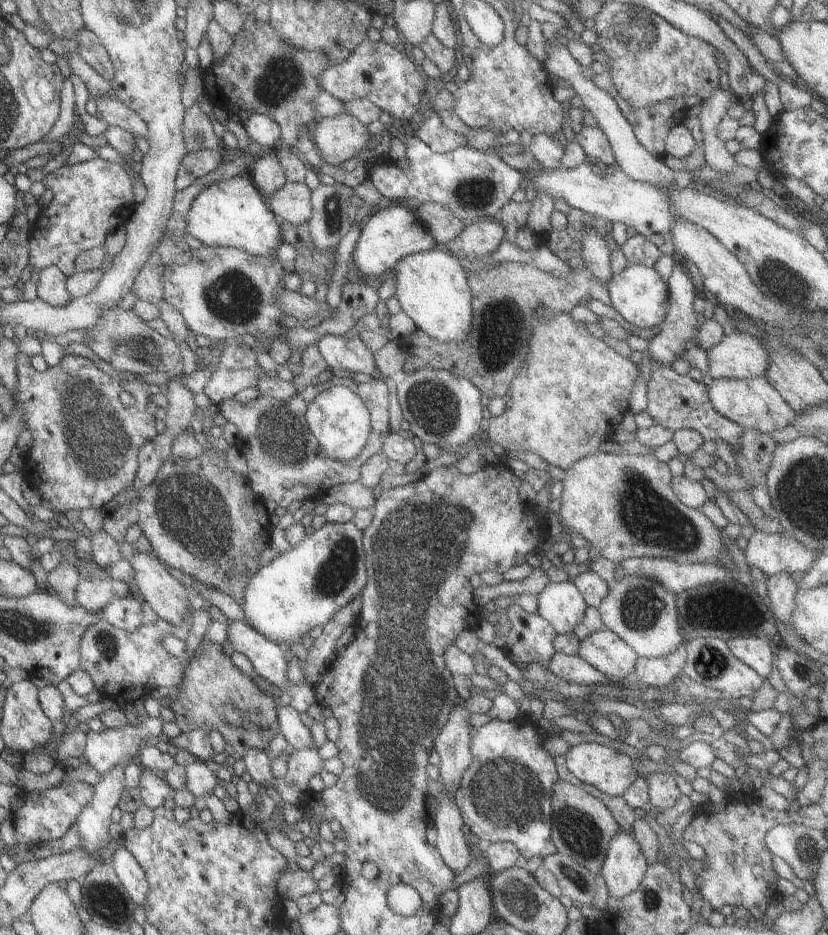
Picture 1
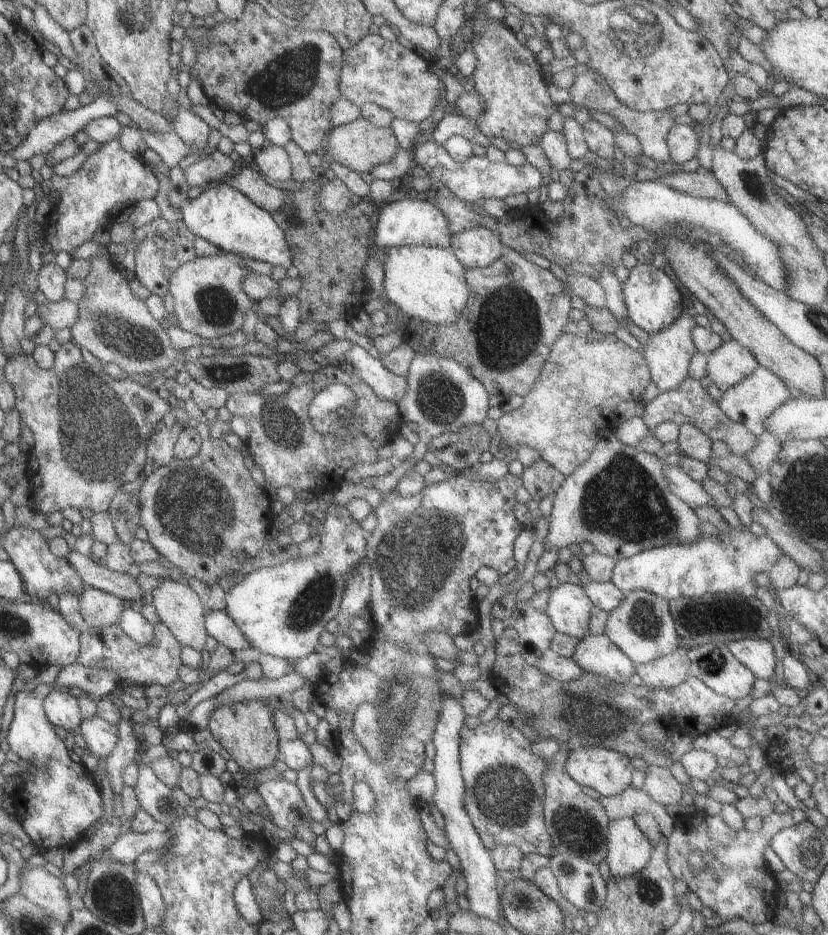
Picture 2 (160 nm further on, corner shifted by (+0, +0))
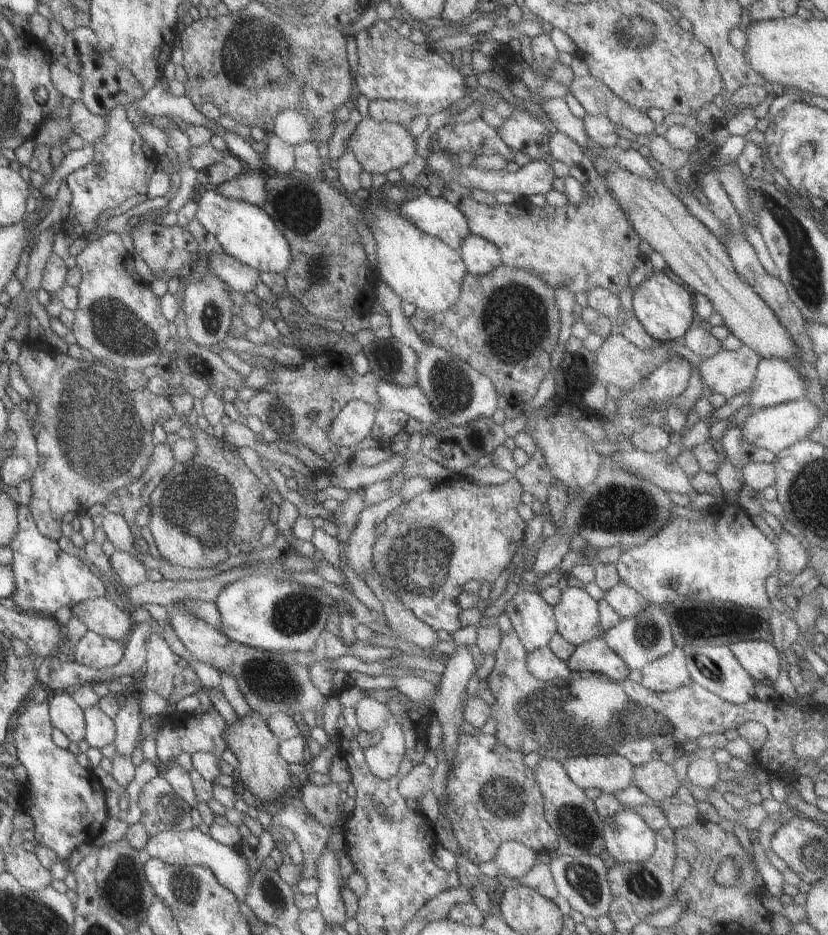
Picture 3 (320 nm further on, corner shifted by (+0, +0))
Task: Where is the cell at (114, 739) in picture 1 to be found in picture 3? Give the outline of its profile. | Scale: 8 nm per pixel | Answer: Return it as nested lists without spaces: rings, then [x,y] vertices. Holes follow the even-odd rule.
[[[95,704],[82,709],[84,718],[84,740],[89,747],[100,749],[111,744],[116,730],[114,722]]]

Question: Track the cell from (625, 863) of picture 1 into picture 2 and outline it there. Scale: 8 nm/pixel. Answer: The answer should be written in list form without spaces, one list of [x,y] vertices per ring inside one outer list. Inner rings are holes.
[[[632,817],[608,821],[605,838],[604,861],[611,877],[631,876],[647,864],[652,844],[633,822]]]

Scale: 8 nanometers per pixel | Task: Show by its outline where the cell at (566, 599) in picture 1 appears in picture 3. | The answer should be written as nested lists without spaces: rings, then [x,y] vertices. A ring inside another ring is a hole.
[[[567,587],[552,607],[556,633],[574,647],[603,633],[598,619],[598,604],[577,587]]]

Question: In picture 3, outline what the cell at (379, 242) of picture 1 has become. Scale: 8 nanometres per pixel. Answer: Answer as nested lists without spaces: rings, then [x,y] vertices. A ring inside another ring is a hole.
[[[421,195],[413,200],[404,200],[397,210],[406,221],[422,233],[439,239],[453,250],[470,233],[466,216],[443,197]]]

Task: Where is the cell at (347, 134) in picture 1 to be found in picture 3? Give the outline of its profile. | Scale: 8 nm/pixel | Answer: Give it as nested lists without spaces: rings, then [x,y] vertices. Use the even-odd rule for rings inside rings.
[[[367,115],[361,117],[357,127],[349,135],[345,150],[356,158],[362,170],[370,174],[386,173],[396,168],[400,170],[416,155],[415,139],[404,126],[392,122],[377,122]]]

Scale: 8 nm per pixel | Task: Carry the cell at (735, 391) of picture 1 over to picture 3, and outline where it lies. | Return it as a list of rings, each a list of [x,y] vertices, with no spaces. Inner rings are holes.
[[[761,358],[747,392],[745,405],[755,412],[782,402],[803,399],[806,379],[789,361]]]

